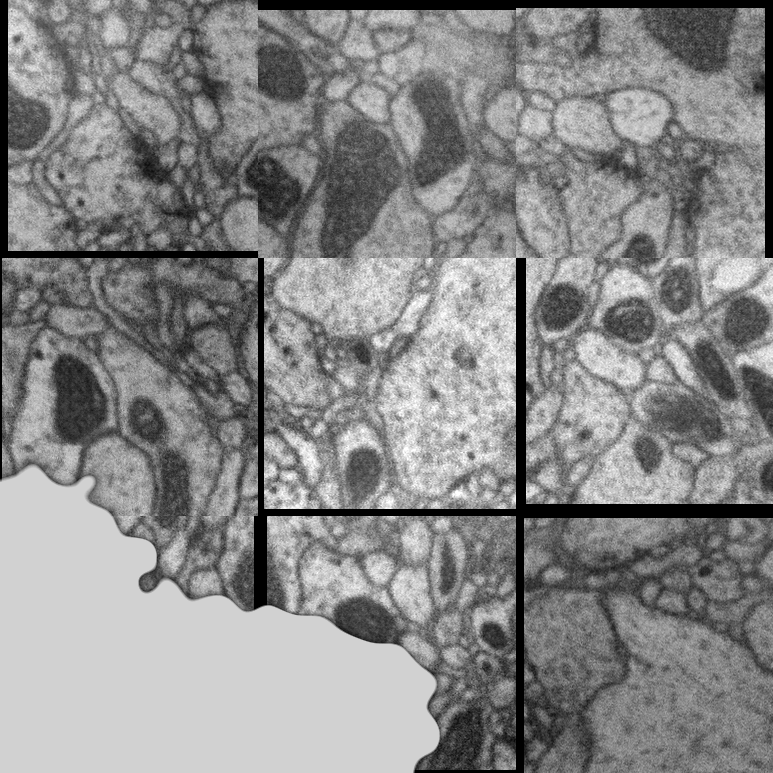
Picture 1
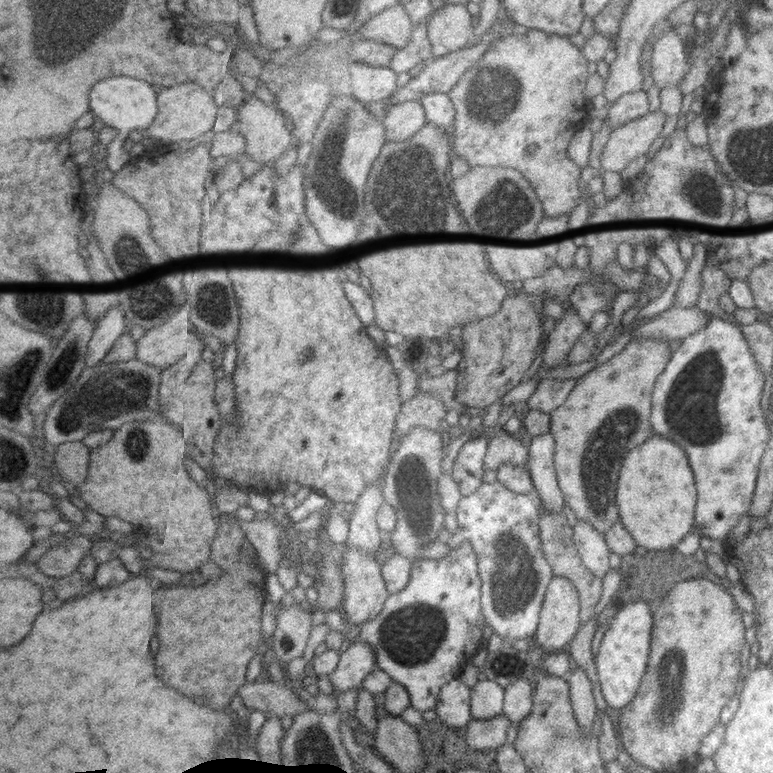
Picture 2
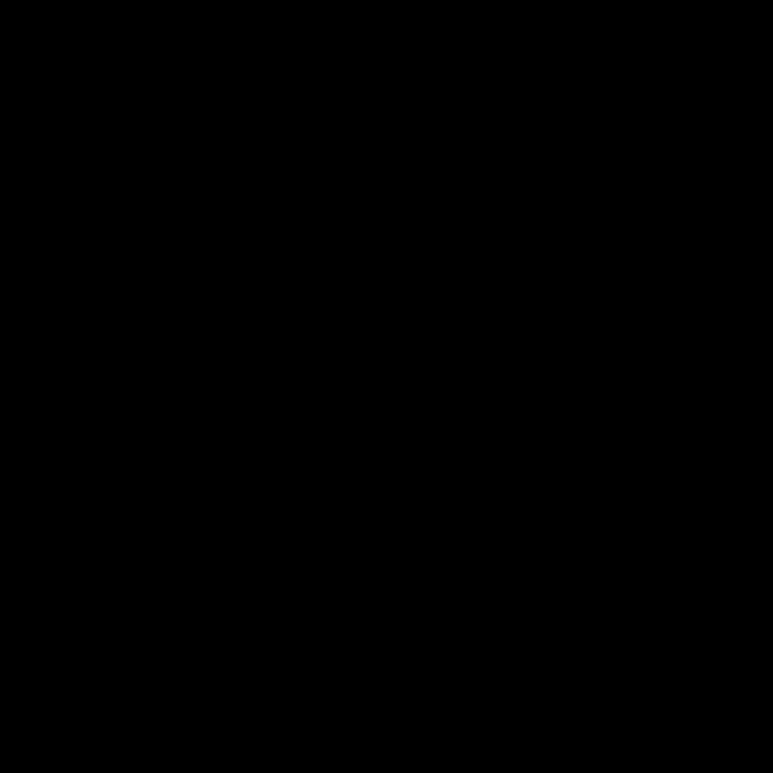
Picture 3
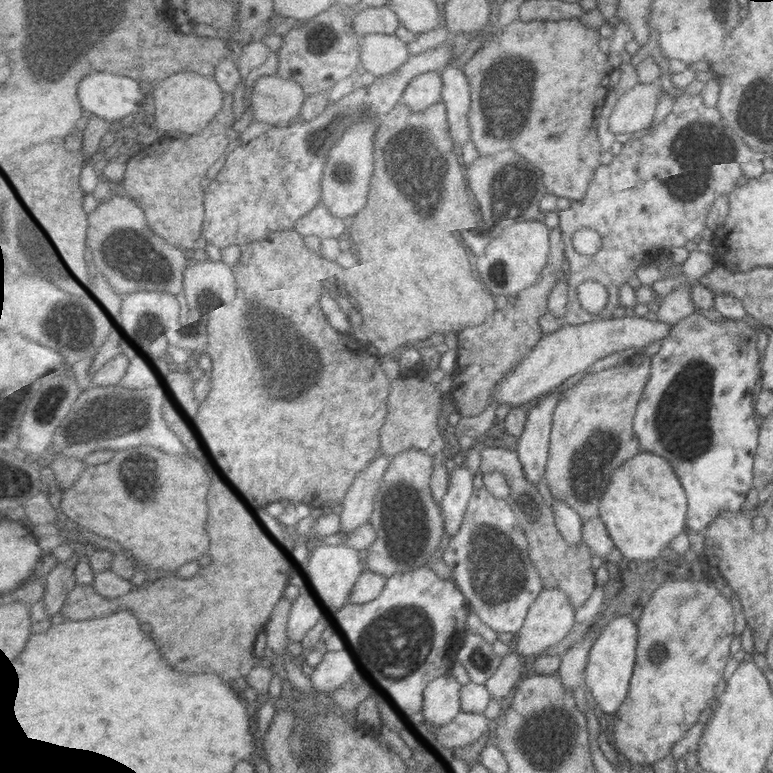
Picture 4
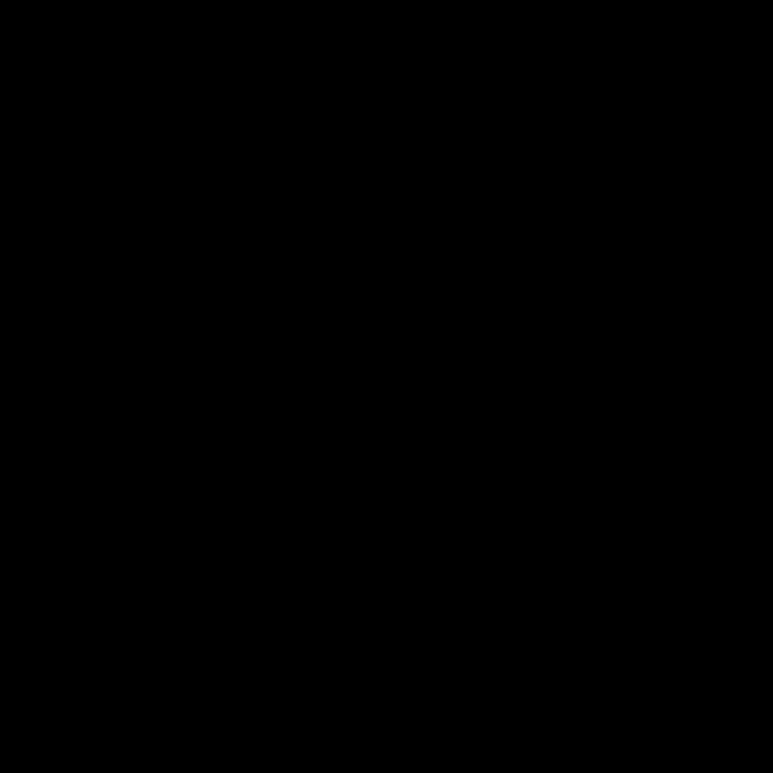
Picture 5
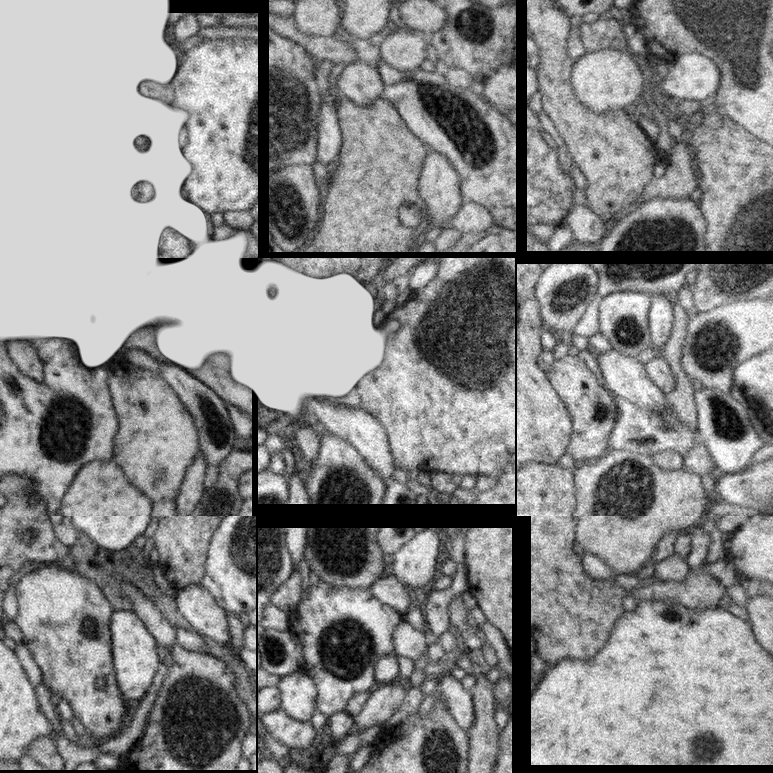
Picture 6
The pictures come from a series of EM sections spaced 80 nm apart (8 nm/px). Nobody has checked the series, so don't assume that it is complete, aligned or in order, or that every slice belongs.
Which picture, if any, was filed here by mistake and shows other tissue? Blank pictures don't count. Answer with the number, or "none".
none

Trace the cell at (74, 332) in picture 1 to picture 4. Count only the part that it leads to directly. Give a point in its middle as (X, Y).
(556, 357)

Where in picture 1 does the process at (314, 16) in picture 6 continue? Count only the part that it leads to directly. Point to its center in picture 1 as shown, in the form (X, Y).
(325, 16)

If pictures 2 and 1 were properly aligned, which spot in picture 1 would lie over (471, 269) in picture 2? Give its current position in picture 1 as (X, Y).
(302, 265)

